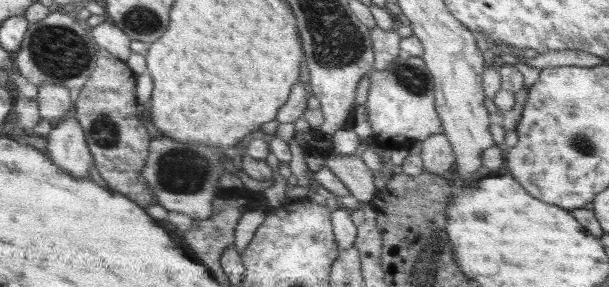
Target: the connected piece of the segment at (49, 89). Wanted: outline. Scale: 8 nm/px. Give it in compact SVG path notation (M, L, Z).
M54 84L39 85L36 101L42 119L53 122L61 120L73 106L69 100L70 90Z

